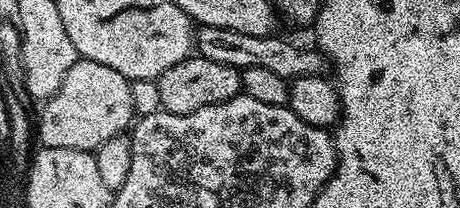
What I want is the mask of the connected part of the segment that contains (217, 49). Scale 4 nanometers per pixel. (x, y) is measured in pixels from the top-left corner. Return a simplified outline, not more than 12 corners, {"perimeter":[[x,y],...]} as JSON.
{"perimeter":[[201,26],[196,53],[236,70],[317,77],[328,62],[279,35]]}

